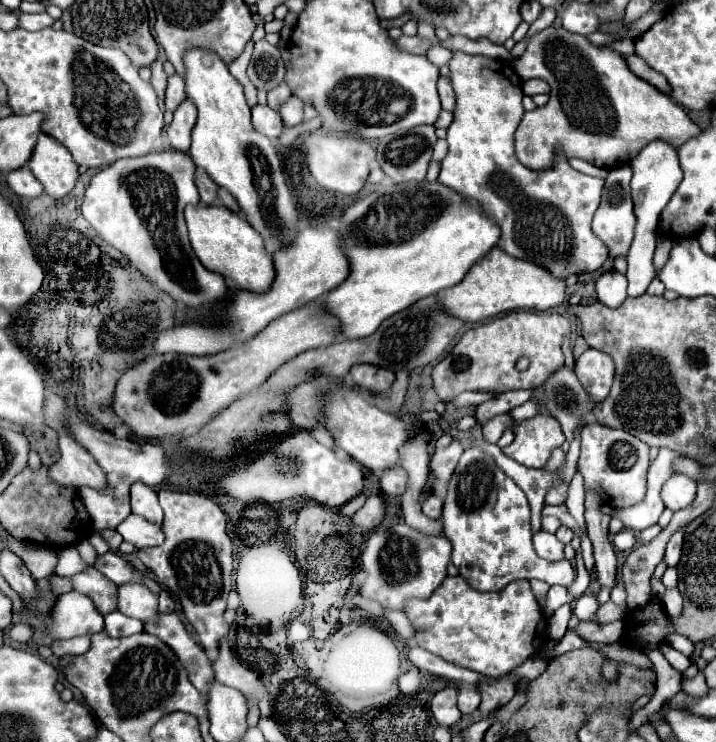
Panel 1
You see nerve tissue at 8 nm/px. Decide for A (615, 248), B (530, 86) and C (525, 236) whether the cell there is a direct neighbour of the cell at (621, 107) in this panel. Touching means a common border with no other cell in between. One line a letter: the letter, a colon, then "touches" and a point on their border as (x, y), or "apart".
A: touches (619, 165)
B: touches (542, 79)
C: touches (519, 159)

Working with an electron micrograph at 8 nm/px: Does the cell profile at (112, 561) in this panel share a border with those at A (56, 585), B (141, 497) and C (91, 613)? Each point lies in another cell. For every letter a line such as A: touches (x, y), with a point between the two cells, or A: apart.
A: apart
B: apart
C: apart

